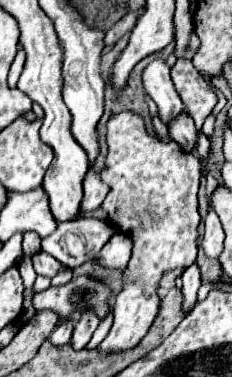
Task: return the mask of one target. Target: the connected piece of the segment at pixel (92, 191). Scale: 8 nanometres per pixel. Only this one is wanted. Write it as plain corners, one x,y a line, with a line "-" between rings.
88,172
84,178
84,200
81,203
81,209
85,212
100,208
108,194
108,186
100,182
98,172

